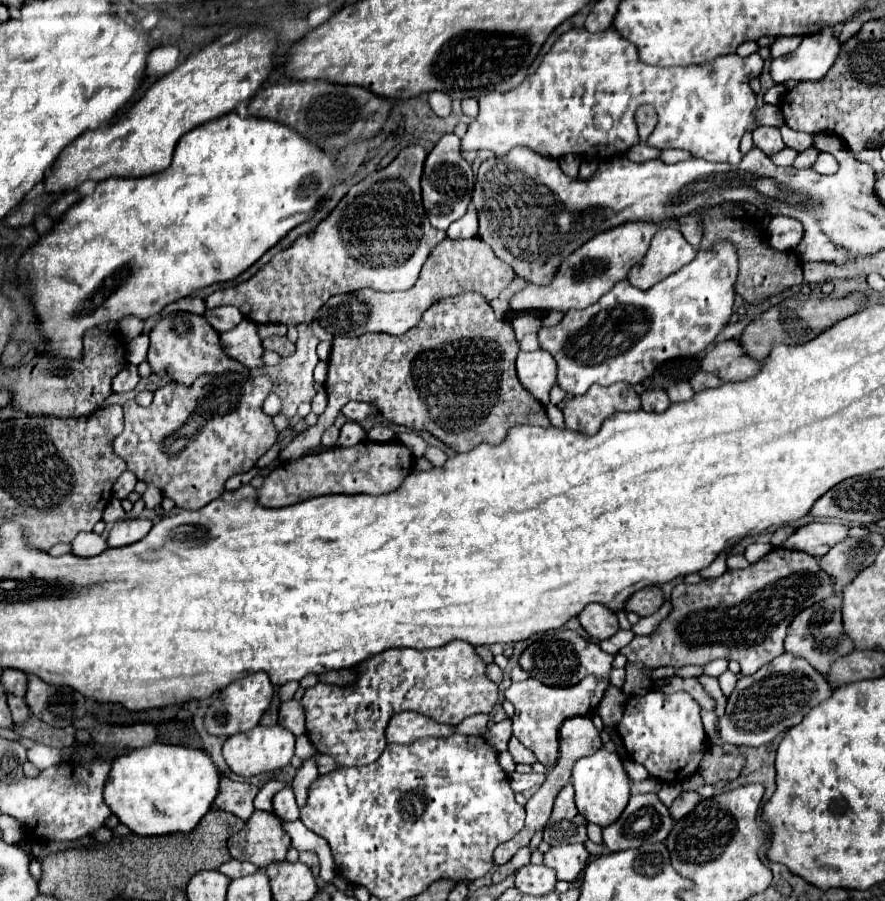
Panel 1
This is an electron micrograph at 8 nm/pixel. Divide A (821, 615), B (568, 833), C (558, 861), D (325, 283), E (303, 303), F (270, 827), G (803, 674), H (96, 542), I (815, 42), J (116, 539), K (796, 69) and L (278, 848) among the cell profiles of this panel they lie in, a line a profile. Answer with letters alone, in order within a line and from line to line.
A
B
C
D E
F L
G
H
I K
J

